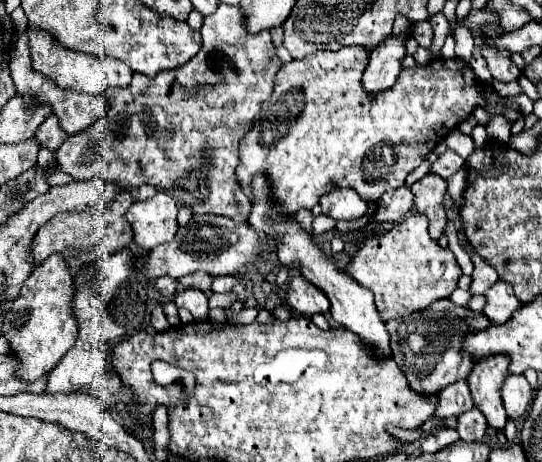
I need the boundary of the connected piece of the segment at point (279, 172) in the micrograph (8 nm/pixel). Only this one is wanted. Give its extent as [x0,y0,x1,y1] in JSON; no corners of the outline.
[237,46,517,216]

